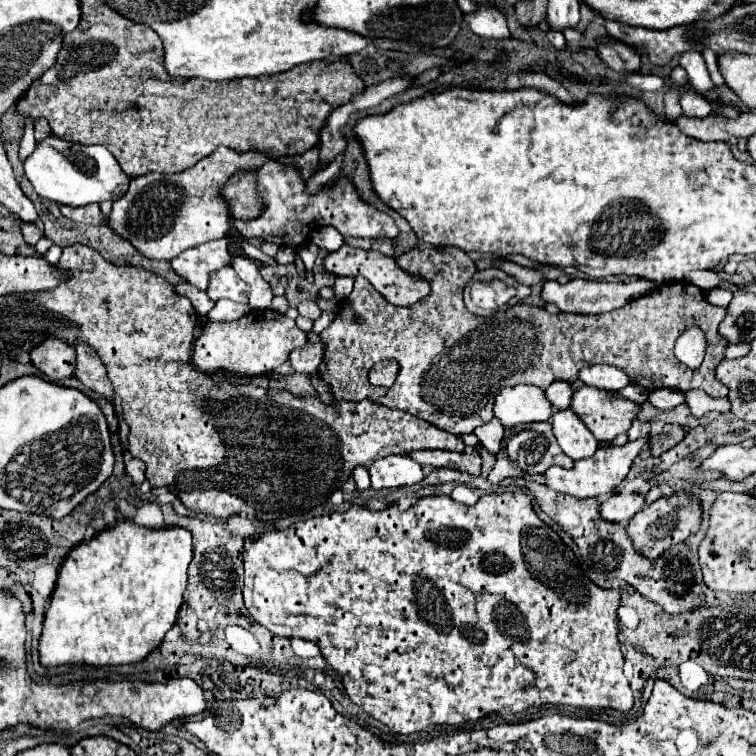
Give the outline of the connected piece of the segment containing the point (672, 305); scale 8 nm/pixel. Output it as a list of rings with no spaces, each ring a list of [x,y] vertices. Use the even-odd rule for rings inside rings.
[[[419,242],[419,246],[415,246],[415,248],[419,248],[419,254],[415,256],[415,258],[419,258],[419,274],[421,276],[425,276],[429,282],[431,282],[431,294],[427,296],[427,298],[423,298],[421,302],[417,302],[417,304],[413,304],[413,306],[393,306],[393,304],[389,304],[373,286],[371,286],[371,282],[367,280],[367,278],[363,278],[363,276],[357,276],[355,278],[355,288],[353,288],[353,292],[349,294],[349,298],[345,298],[345,302],[343,302],[343,306],[339,308],[339,312],[337,312],[337,316],[335,316],[335,320],[333,320],[333,324],[327,328],[327,330],[323,330],[321,332],[321,338],[323,338],[323,342],[327,344],[327,348],[325,348],[325,356],[323,356],[323,362],[319,364],[319,376],[331,386],[331,392],[333,392],[333,396],[337,398],[337,400],[349,400],[349,402],[361,402],[361,400],[371,400],[371,402],[375,402],[375,404],[381,404],[381,406],[387,406],[387,408],[393,408],[393,410],[403,410],[403,412],[411,412],[413,416],[417,416],[417,418],[421,418],[421,420],[425,420],[425,422],[429,422],[429,424],[433,424],[433,426],[437,426],[437,428],[441,428],[441,430],[447,430],[447,432],[451,432],[451,434],[455,434],[455,436],[461,436],[461,434],[465,434],[465,432],[473,432],[477,426],[483,426],[483,424],[487,424],[491,418],[493,418],[493,404],[495,404],[495,396],[499,394],[499,390],[503,390],[505,386],[515,386],[515,384],[535,384],[535,386],[539,386],[539,388],[547,388],[551,382],[555,382],[555,380],[567,380],[567,382],[577,382],[577,378],[579,378],[579,370],[583,370],[583,368],[587,368],[587,366],[593,366],[593,364],[613,364],[613,366],[619,366],[619,368],[623,368],[627,374],[629,374],[629,380],[631,382],[635,382],[635,384],[639,384],[639,386],[643,386],[643,388],[651,388],[649,392],[653,392],[653,390],[659,390],[659,388],[673,388],[673,390],[683,390],[683,392],[687,392],[687,390],[693,390],[693,388],[699,388],[699,390],[703,390],[705,394],[709,394],[711,398],[719,398],[719,396],[727,396],[727,386],[723,386],[717,378],[715,378],[715,368],[717,368],[717,364],[725,358],[725,348],[727,348],[727,342],[723,342],[723,336],[719,334],[719,322],[725,318],[725,308],[719,308],[719,306],[713,306],[713,304],[709,304],[709,300],[705,298],[705,294],[703,294],[703,290],[701,288],[697,288],[695,284],[691,284],[691,282],[673,282],[673,284],[667,284],[667,286],[659,286],[659,288],[655,288],[651,294],[645,294],[643,298],[637,298],[637,300],[631,300],[631,302],[627,302],[627,306],[623,306],[623,308],[619,308],[619,310],[611,310],[611,312],[607,312],[607,314],[565,314],[565,312],[559,312],[559,314],[549,314],[545,308],[535,308],[535,306],[529,306],[529,304],[517,304],[517,306],[513,306],[513,308],[509,308],[509,310],[499,310],[499,312],[495,312],[495,314],[491,314],[489,318],[483,318],[483,316],[475,316],[475,314],[471,314],[467,308],[465,308],[465,304],[463,304],[463,288],[465,288],[465,282],[469,280],[469,276],[473,276],[473,272],[477,270],[477,266],[473,264],[473,260],[463,252],[463,250],[455,250],[453,246],[447,246],[447,248],[443,248],[443,250],[439,250],[439,248],[435,248],[435,246],[427,246],[427,242]],[[687,326],[699,326],[699,328],[703,328],[707,334],[709,334],[709,352],[705,354],[705,360],[703,360],[703,364],[697,368],[697,370],[691,370],[691,368],[687,368],[685,364],[681,364],[677,358],[675,358],[675,354],[673,354],[673,346],[675,346],[675,340],[683,334],[683,330],[687,328]],[[383,358],[393,358],[397,364],[399,364],[399,372],[397,372],[397,378],[395,380],[395,384],[391,386],[391,388],[377,388],[377,386],[371,386],[371,382],[369,382],[369,370],[371,370],[371,366],[375,366],[377,362],[381,362]]]

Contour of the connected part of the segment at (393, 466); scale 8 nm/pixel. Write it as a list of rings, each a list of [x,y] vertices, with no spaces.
[[[397,454],[373,462],[369,468],[369,476],[371,476],[371,486],[375,490],[381,490],[381,488],[419,484],[423,480],[423,470],[407,454]]]

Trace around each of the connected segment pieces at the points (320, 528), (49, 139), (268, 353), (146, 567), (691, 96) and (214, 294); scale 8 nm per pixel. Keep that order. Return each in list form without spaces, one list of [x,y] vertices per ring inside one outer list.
[[[527,492],[485,494],[473,506],[455,502],[449,496],[425,496],[407,510],[401,510],[397,504],[385,510],[351,506],[347,512],[331,512],[297,522],[285,530],[271,530],[257,538],[247,538],[243,546],[243,564],[243,600],[247,612],[277,636],[297,636],[315,642],[323,658],[341,676],[349,698],[393,732],[411,734],[429,724],[465,724],[489,712],[511,714],[541,704],[613,708],[619,712],[629,712],[633,708],[633,694],[623,674],[623,652],[617,640],[619,592],[603,590],[583,574],[573,550],[535,514]]]
[[[57,134],[45,136],[35,144],[33,154],[23,162],[25,176],[41,198],[67,206],[85,206],[91,202],[117,200],[129,186],[129,176],[119,168],[117,160],[103,146],[85,146],[65,142]]]
[[[251,310],[233,322],[207,322],[195,340],[193,364],[207,374],[227,370],[243,376],[263,376],[287,362],[291,350],[301,348],[305,342],[307,332],[299,330],[295,320],[273,310]]]
[[[121,520],[113,528],[105,528],[91,540],[81,542],[77,548],[73,548],[67,558],[61,564],[59,578],[55,584],[55,590],[51,594],[49,608],[45,612],[43,620],[43,634],[39,638],[39,660],[43,666],[61,666],[61,664],[93,664],[93,666],[105,666],[105,664],[129,664],[129,662],[139,662],[143,660],[151,650],[155,650],[161,642],[165,632],[175,624],[179,606],[183,604],[183,592],[187,586],[187,566],[193,560],[193,538],[187,528],[181,526],[165,526],[165,528],[147,528],[139,526],[131,520]]]
[[[687,90],[681,94],[681,108],[685,116],[695,116],[695,118],[705,118],[713,110],[711,100],[695,90]]]
[[[227,264],[221,270],[217,270],[215,274],[211,274],[207,294],[213,300],[229,298],[229,300],[235,300],[235,302],[247,302],[249,286],[235,274],[233,266]]]

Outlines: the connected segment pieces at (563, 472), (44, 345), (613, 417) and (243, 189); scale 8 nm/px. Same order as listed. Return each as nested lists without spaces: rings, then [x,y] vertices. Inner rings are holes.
[[[645,436],[645,438],[639,438],[635,442],[627,442],[625,446],[615,446],[615,444],[609,444],[609,446],[599,446],[599,450],[591,456],[591,458],[585,458],[585,460],[579,460],[575,462],[575,466],[571,470],[567,468],[559,468],[559,466],[551,466],[545,476],[547,476],[547,486],[551,486],[553,490],[557,492],[563,492],[563,494],[571,494],[575,498],[591,498],[591,496],[599,496],[599,494],[609,494],[611,488],[619,486],[625,476],[629,474],[631,470],[631,464],[633,460],[639,456],[639,452],[649,444],[651,436]]]
[[[47,338],[35,350],[31,350],[31,362],[47,376],[51,382],[59,382],[73,376],[75,370],[75,350],[61,338]]]
[[[581,386],[575,390],[571,408],[599,442],[611,442],[615,436],[627,432],[631,420],[639,412],[635,402],[615,396],[613,392],[595,390],[593,386]]]
[[[239,170],[223,186],[223,196],[229,202],[231,216],[241,220],[253,220],[265,210],[265,202],[255,190],[255,170]]]

